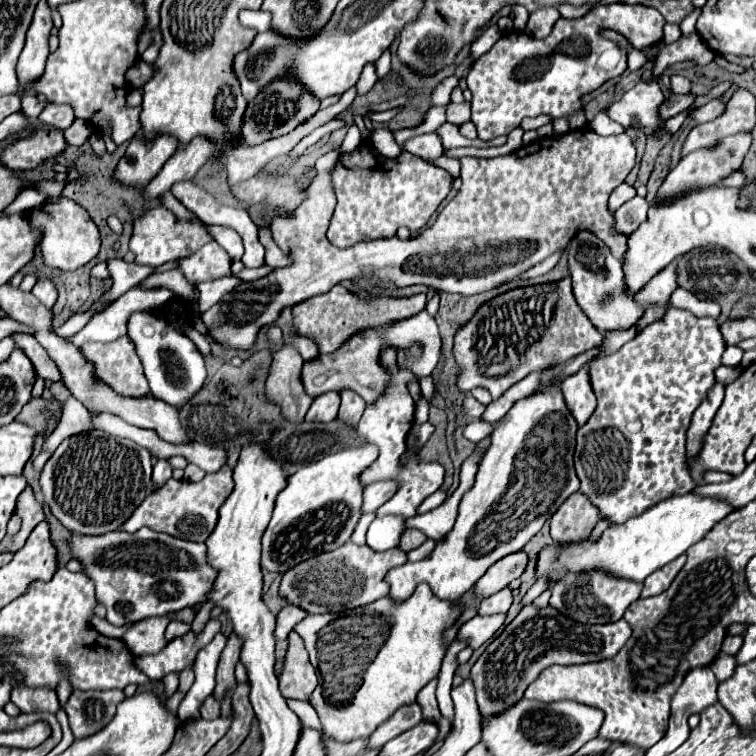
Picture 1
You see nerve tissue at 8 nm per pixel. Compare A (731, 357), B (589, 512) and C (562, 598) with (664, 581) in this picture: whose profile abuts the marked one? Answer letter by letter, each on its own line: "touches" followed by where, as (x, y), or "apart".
A: apart
B: apart
C: touches (641, 590)

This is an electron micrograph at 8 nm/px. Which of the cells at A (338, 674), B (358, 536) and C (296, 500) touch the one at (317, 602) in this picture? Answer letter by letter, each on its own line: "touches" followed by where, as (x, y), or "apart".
A: touches (347, 608)
B: touches (356, 543)
C: touches (316, 555)

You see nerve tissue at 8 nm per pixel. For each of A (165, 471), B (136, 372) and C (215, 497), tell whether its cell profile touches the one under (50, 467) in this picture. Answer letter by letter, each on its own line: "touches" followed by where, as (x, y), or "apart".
A: touches (151, 476)
B: apart
C: touches (135, 508)

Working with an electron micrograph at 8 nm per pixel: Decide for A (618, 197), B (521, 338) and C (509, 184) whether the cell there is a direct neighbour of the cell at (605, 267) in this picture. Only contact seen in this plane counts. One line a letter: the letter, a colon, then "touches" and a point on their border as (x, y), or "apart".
A: apart
B: touches (581, 307)
C: touches (597, 237)

